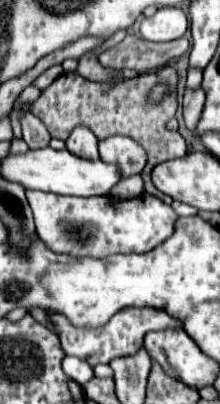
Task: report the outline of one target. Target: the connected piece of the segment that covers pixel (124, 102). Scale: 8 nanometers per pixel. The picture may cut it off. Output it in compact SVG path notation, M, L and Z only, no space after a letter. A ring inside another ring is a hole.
M166 65L166 67L158 69L156 73L142 73L134 79L118 83L118 85L102 85L102 83L86 81L78 73L62 73L48 89L44 89L40 93L40 97L30 107L30 113L36 115L46 125L46 129L50 131L52 137L62 139L62 141L66 141L70 131L78 125L90 127L98 139L104 139L110 135L126 135L126 137L138 141L148 153L148 165L142 173L146 193L152 193L170 205L172 199L168 195L154 191L150 173L158 163L176 159L176 157L184 157L188 151L184 137L176 131L166 129L166 121L170 117L174 117L176 107L178 107L176 85L178 85L178 73L176 73L176 67L172 67L172 65ZM154 85L168 87L166 97L162 97L162 101L158 101L158 103L150 103L150 91Z

